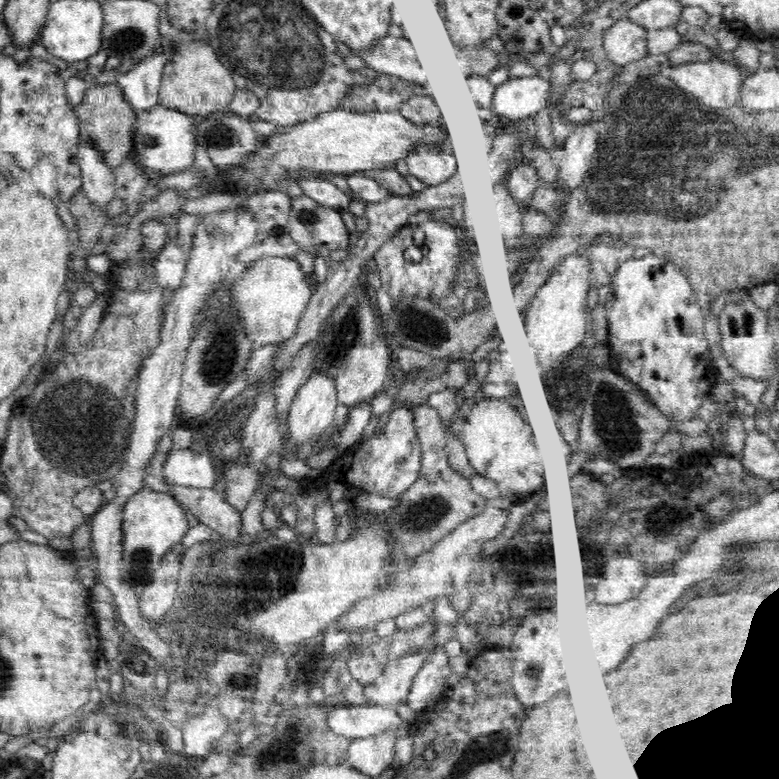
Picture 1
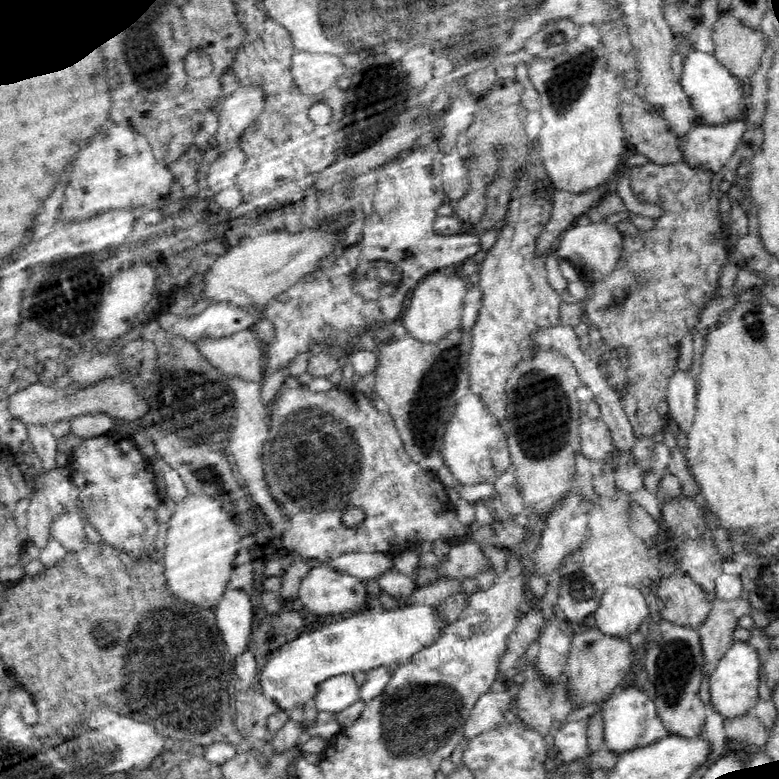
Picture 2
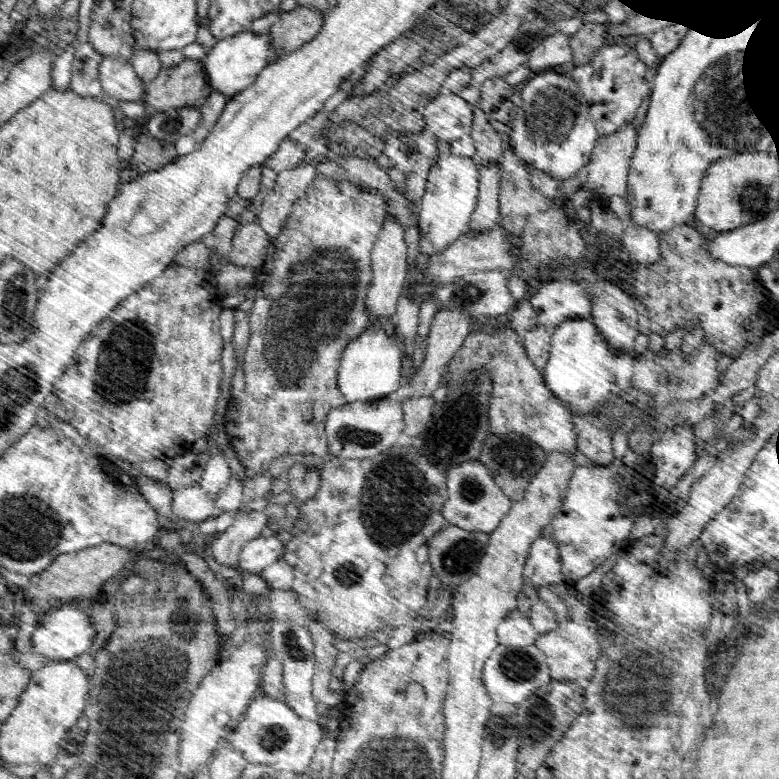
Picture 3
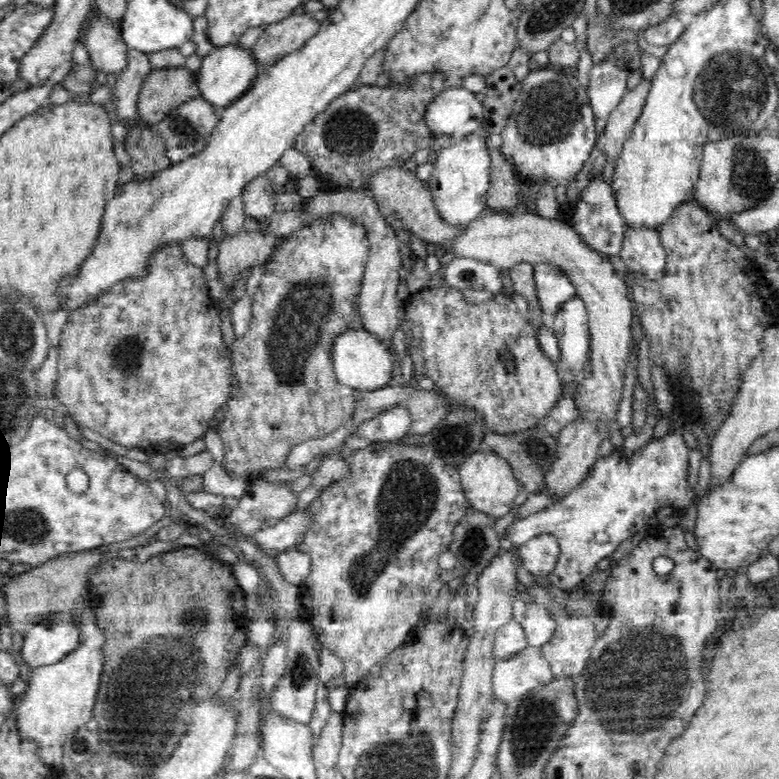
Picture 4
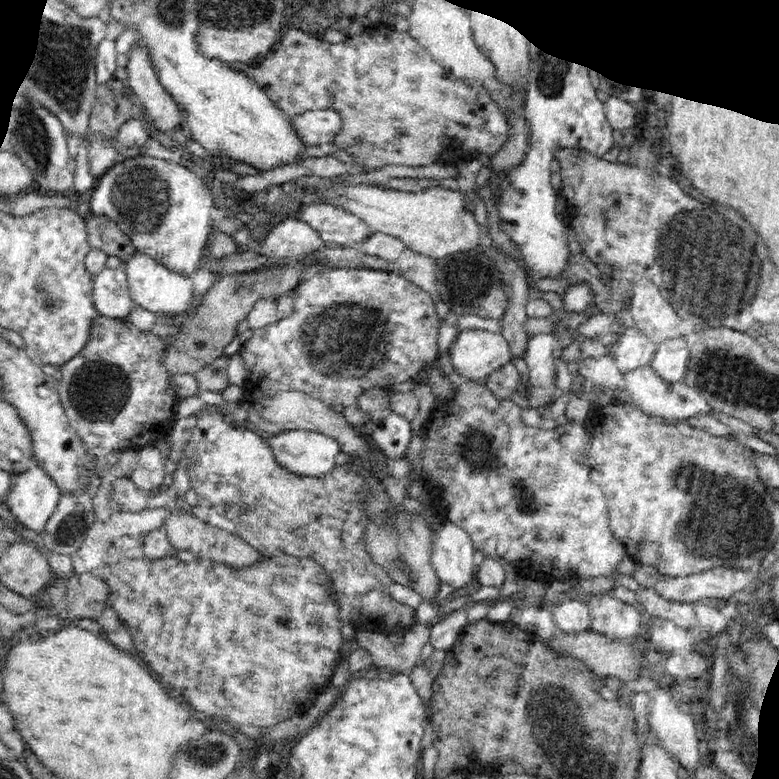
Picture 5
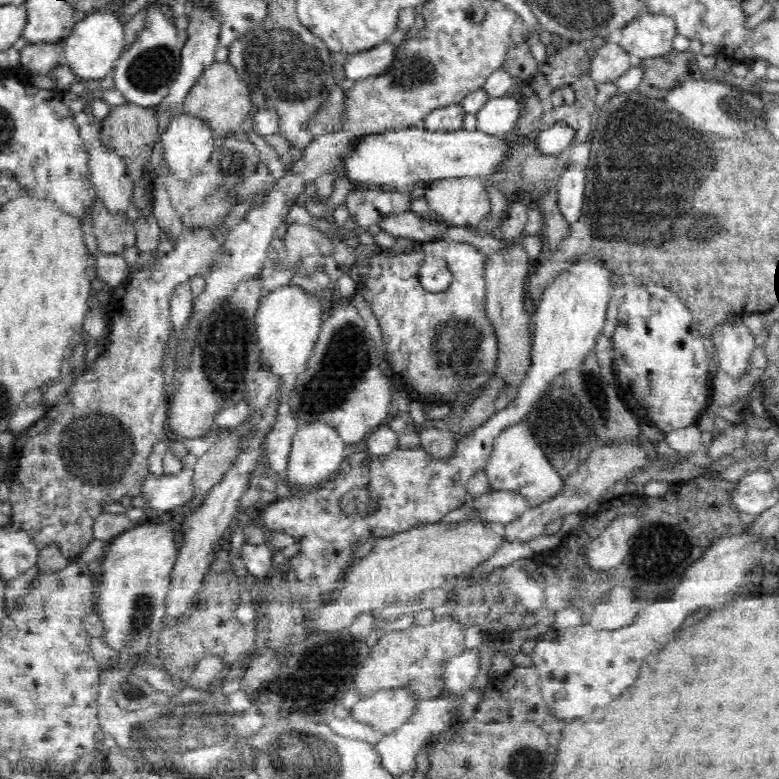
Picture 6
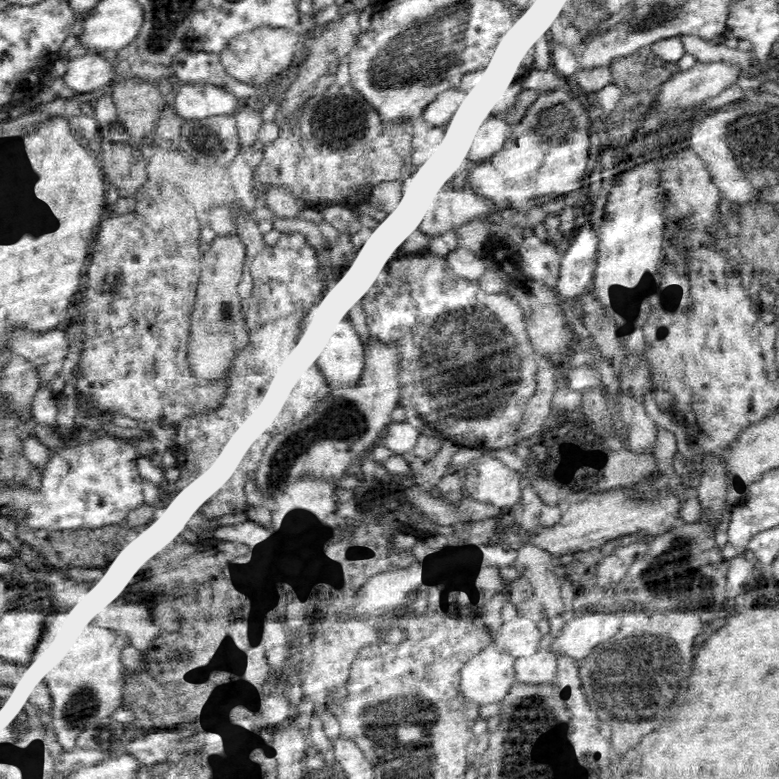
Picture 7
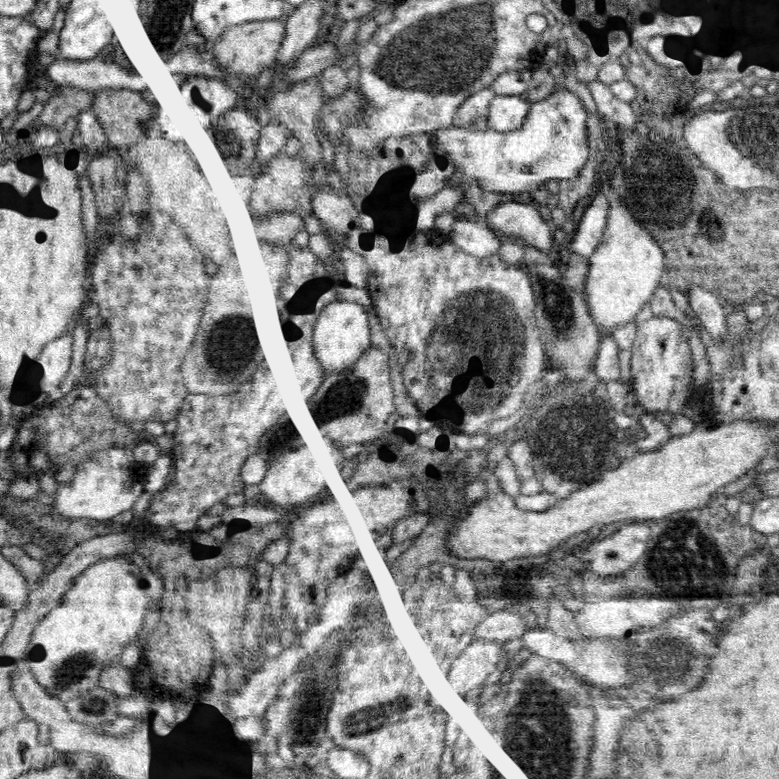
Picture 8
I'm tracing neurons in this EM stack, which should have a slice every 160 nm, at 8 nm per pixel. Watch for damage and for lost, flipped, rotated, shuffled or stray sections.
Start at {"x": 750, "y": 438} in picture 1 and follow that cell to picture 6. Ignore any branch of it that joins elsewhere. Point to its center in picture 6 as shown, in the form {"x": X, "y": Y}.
{"x": 756, "y": 492}

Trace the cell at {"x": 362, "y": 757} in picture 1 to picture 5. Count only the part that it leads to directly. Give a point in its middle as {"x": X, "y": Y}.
{"x": 675, "y": 401}

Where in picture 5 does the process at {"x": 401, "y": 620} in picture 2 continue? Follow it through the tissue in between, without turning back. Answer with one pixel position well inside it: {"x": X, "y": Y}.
{"x": 166, "y": 209}

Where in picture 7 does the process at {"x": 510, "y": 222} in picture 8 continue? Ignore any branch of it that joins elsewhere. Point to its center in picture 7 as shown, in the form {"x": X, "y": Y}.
{"x": 541, "y": 260}

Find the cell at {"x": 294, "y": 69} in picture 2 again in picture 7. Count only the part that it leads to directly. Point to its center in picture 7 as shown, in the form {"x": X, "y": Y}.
{"x": 360, "y": 773}

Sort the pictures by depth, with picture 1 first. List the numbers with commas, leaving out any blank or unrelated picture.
1, 6, 2, 8, 7, 5, 4, 3

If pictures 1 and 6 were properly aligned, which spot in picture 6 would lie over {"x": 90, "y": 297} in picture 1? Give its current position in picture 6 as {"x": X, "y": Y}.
{"x": 106, "y": 321}

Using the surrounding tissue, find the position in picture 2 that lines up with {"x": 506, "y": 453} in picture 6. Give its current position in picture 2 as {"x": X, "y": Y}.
{"x": 244, "y": 369}

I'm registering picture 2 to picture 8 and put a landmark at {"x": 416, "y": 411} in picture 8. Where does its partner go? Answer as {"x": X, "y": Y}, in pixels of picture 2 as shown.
{"x": 354, "y": 384}

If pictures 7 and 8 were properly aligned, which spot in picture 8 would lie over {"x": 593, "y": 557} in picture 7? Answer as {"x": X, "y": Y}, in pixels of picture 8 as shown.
{"x": 595, "y": 547}

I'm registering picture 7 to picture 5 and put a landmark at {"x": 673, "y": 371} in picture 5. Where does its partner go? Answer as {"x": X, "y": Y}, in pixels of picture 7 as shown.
{"x": 522, "y": 676}

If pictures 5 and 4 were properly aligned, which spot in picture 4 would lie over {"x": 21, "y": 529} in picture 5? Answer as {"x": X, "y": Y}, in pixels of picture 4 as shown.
{"x": 188, "y": 88}

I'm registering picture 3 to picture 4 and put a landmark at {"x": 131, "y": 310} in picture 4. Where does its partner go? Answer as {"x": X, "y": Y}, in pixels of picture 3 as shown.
{"x": 136, "y": 301}

